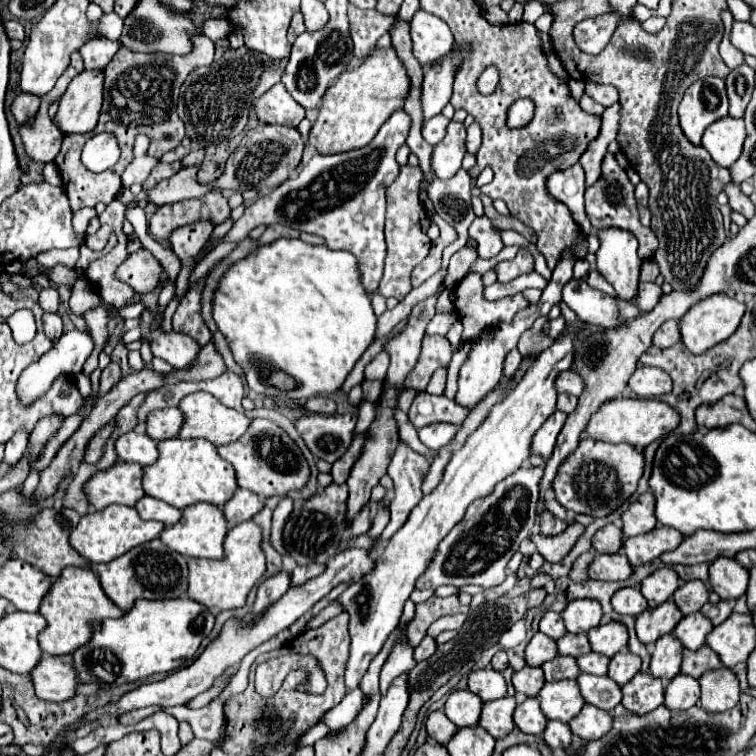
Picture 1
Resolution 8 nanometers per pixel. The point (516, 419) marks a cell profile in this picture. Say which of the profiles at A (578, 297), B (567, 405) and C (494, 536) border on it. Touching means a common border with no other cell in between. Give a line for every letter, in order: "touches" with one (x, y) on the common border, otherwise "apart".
A: touches (572, 312)
B: touches (556, 401)
C: touches (460, 520)

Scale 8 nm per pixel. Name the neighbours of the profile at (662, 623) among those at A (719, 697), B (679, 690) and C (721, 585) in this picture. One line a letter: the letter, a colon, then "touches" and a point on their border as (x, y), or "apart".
A: apart
B: apart
C: apart

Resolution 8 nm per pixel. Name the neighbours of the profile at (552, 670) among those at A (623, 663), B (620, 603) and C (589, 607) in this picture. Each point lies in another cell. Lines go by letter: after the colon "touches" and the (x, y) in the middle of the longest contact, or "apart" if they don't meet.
A: apart
B: apart
C: apart

